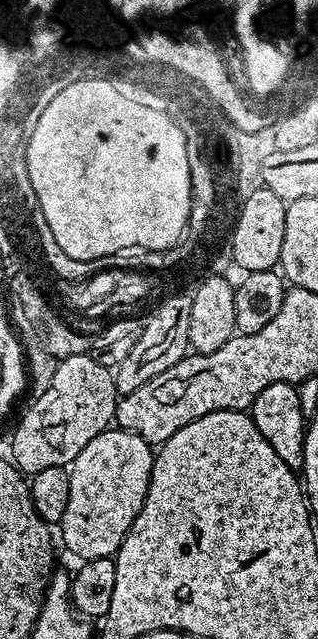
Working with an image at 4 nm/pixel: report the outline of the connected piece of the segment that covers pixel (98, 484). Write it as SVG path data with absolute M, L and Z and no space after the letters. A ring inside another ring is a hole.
M108 428L104 432L100 432L92 440L88 440L88 444L84 444L84 452L80 452L80 456L76 456L76 460L70 463L68 469L70 471L70 487L68 488L68 508L64 511L64 516L60 523L62 529L62 542L78 557L78 560L88 558L114 558L118 549L122 546L122 541L128 536L128 532L132 528L132 524L136 520L136 516L140 512L140 508L144 504L144 500L148 496L148 484L152 476L152 464L154 463L155 451L152 449L151 443L145 442L138 434L133 434L127 430L117 428Z

